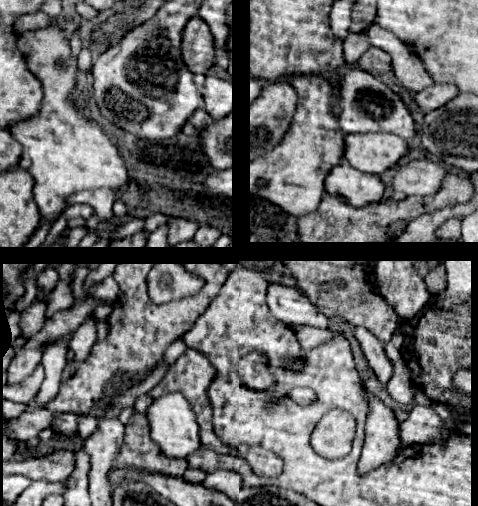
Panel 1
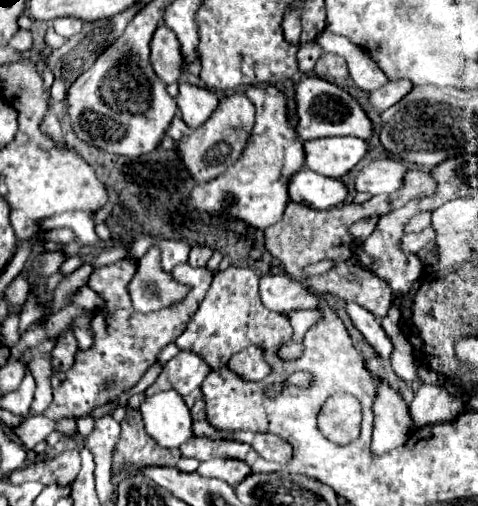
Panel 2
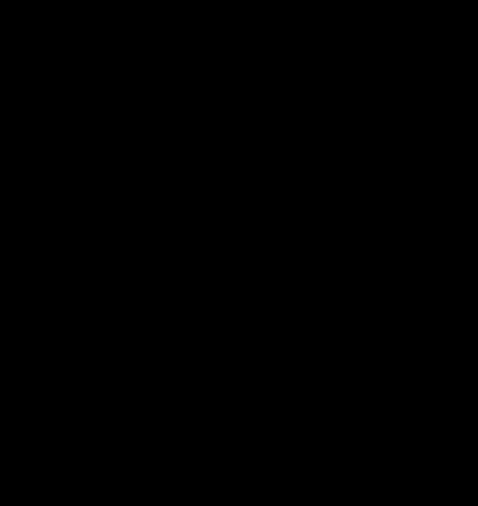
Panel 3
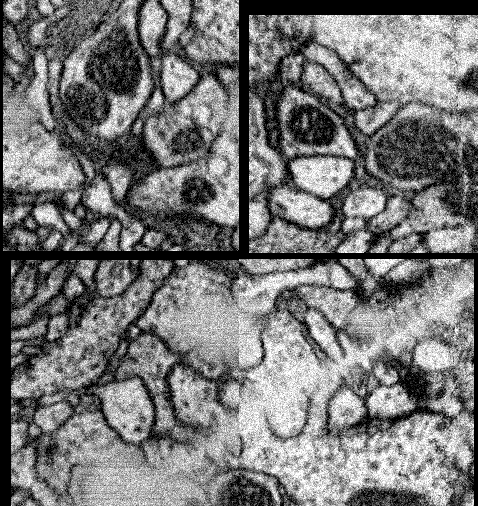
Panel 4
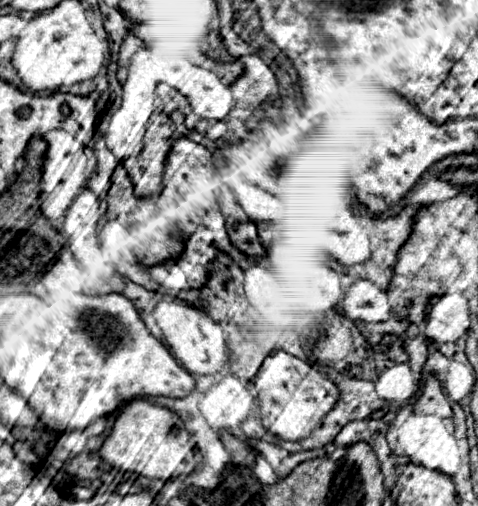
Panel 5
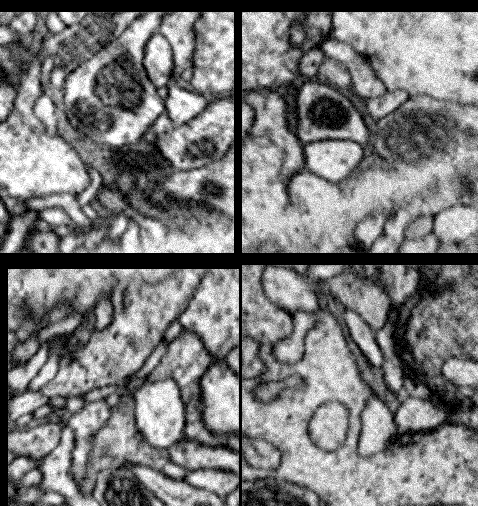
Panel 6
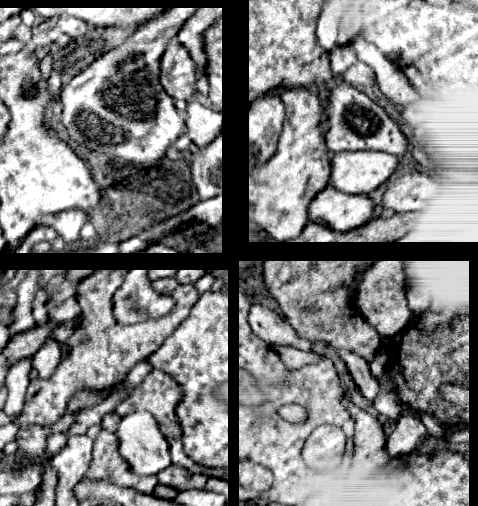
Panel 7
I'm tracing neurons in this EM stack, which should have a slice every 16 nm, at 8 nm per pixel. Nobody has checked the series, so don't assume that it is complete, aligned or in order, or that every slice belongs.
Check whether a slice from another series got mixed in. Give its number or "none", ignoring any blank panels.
5

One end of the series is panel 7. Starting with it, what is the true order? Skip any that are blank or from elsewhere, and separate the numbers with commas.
7, 1, 2, 6, 4

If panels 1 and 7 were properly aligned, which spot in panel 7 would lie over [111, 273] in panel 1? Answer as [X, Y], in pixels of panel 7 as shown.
[72, 295]

